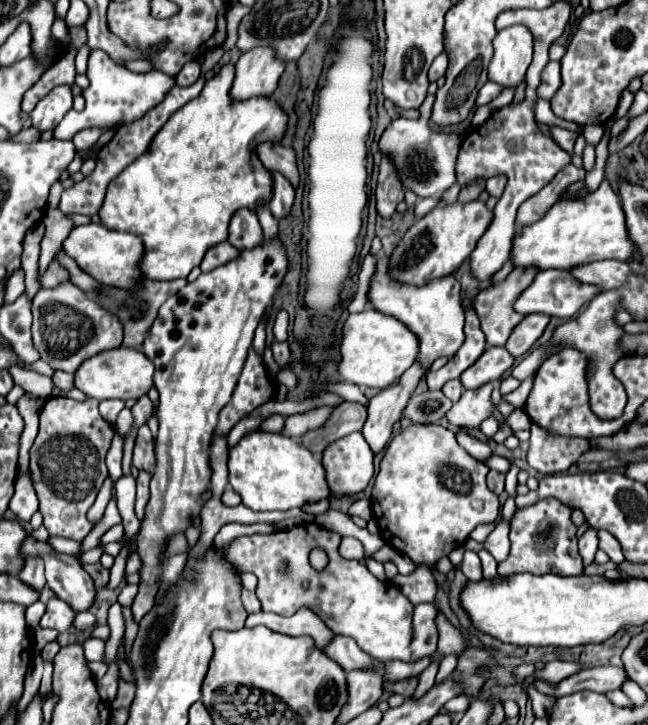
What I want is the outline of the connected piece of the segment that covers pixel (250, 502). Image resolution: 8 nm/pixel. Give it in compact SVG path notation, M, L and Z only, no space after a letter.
M251 432L229 452L229 484L241 496L241 502L255 510L289 510L319 502L329 496L323 464L307 452L297 440L283 434Z

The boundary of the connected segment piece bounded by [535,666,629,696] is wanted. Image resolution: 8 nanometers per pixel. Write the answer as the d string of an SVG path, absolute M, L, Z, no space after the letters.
M599 666L599 668L589 668L581 670L565 680L561 680L557 686L549 686L547 682L535 682L539 692L551 694L551 696L567 696L579 690L593 690L593 692L611 692L611 690L621 690L621 686L629 680L627 672L623 668L615 666Z

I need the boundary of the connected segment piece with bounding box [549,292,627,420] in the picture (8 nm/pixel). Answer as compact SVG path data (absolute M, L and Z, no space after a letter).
M605 292L595 296L589 306L573 320L561 324L551 340L549 346L565 346L565 348L575 348L579 352L585 354L589 366L587 366L587 386L589 386L589 404L593 408L593 412L603 418L603 420L611 420L611 418L619 418L623 414L623 408L627 404L627 394L623 390L623 384L619 384L619 380L613 376L613 364L623 356L621 348L619 348L619 340L625 334L621 326L617 326L613 322L613 314L619 310L619 292Z

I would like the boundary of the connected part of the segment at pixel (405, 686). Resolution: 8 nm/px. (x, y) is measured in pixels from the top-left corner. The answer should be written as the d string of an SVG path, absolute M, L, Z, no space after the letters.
M409 678L409 680L403 680L403 682L397 682L397 684L383 684L385 690L393 690L397 694L403 694L403 696L411 696L413 690L417 686L417 678Z

